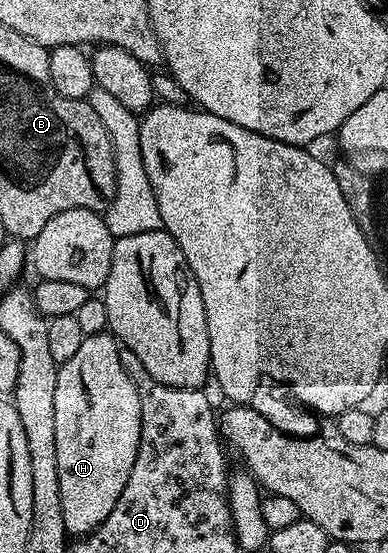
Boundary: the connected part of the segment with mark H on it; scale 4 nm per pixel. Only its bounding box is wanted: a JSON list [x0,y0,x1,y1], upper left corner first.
[56,332,142,536]

